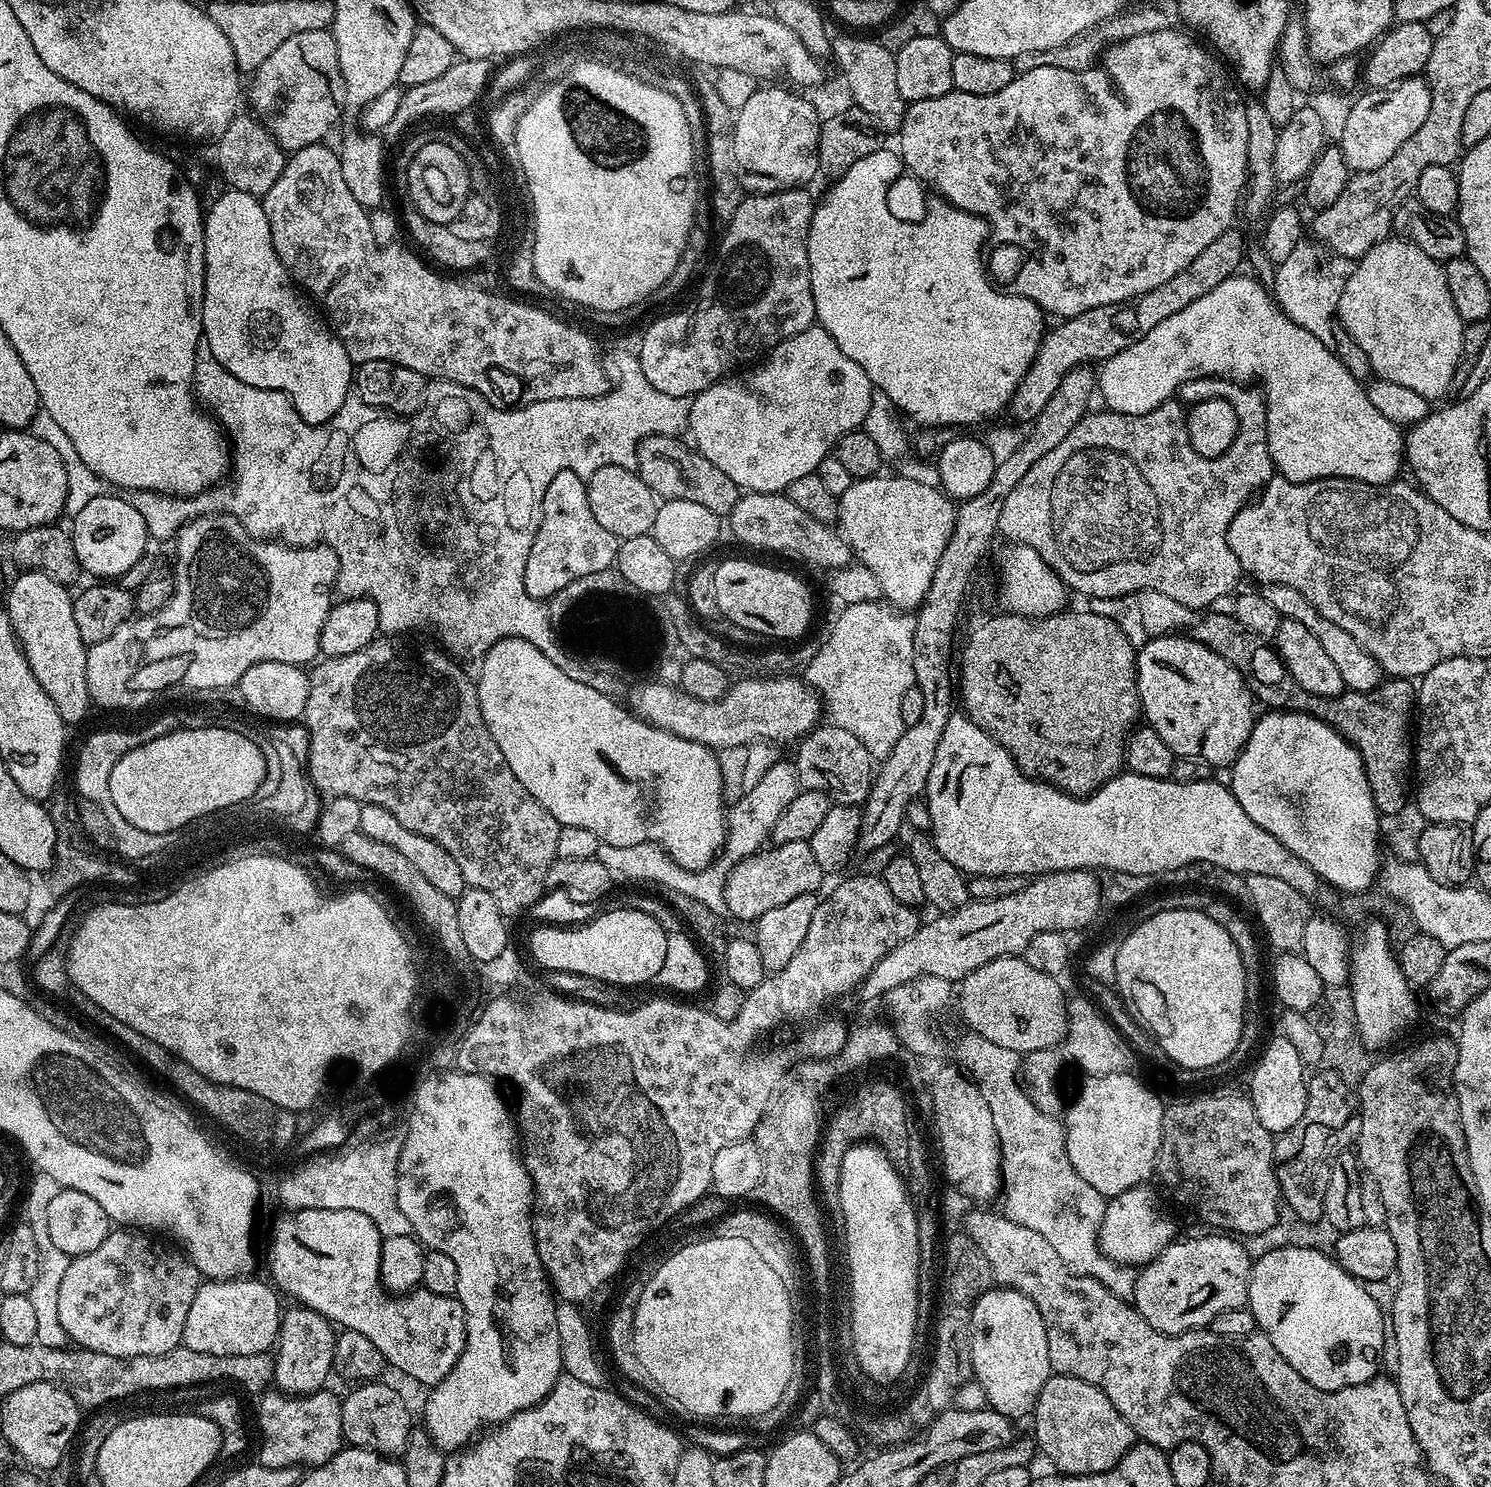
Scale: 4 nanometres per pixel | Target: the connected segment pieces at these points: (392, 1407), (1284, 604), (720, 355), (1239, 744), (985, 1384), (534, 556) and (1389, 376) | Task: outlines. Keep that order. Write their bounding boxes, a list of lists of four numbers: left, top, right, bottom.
[[341,1382,414,1457],[1259,584,1386,691],[638,187,816,397],[1136,634,1258,766],[970,1286,1050,1418],[526,470,620,601],[1336,238,1466,402]]

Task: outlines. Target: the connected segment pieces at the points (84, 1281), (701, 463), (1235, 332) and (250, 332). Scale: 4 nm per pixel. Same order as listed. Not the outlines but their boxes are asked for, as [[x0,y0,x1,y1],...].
[[58,1230,202,1358],[634,436,742,517],[1098,274,1405,484],[203,190,354,424]]

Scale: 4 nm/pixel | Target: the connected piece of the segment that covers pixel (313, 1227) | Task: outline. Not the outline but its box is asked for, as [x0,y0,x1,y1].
[268,1208,459,1349]

